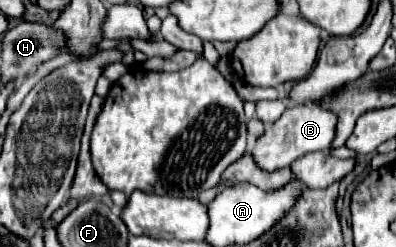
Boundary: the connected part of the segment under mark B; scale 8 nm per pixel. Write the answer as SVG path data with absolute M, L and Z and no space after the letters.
M300 105L300 107L286 109L284 115L274 125L270 125L266 129L266 133L256 141L252 155L254 155L256 163L266 171L288 167L288 165L292 165L294 159L298 159L306 153L328 149L330 141L334 141L336 121L338 121L338 117L334 117L334 111L328 111L324 107Z

